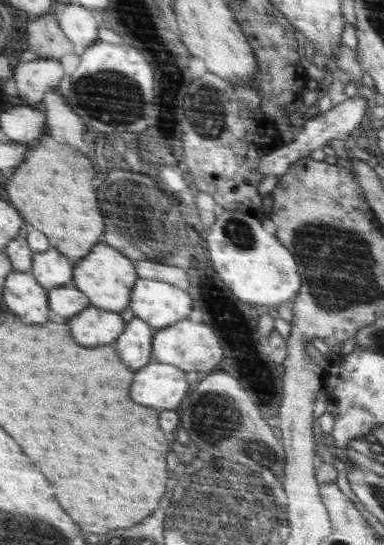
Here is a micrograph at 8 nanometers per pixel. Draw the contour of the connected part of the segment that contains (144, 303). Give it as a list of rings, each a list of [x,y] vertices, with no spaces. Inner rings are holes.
[[[157,279],[136,280],[131,296],[133,316],[147,321],[154,330],[172,327],[187,318],[193,300],[176,285]]]

